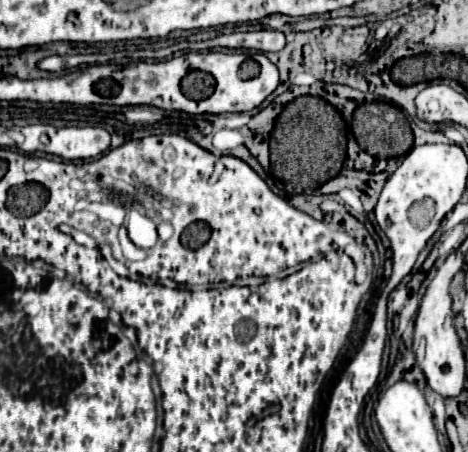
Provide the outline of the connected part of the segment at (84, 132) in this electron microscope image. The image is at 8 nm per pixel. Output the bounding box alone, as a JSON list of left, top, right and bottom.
[20,125,110,161]

